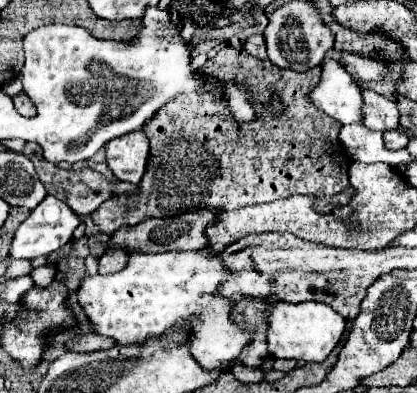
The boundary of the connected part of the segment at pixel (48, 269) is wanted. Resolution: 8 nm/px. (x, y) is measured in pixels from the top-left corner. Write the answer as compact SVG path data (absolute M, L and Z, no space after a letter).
M40 266L40 268L34 268L34 272L30 274L32 280L38 284L38 286L48 286L52 282L52 276L54 276L54 268L52 266Z

